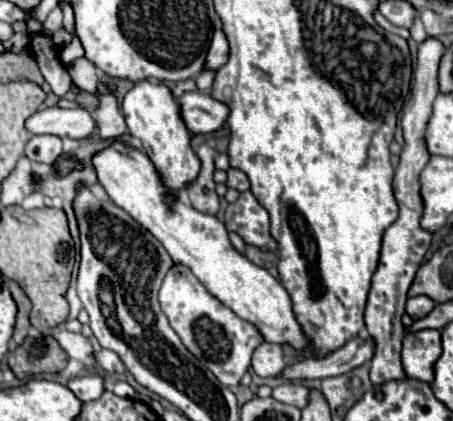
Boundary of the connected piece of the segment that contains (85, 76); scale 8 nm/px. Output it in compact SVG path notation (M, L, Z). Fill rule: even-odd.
M78 58L74 60L70 66L68 66L68 72L72 76L72 82L82 88L82 90L88 90L88 92L94 92L96 90L96 84L100 82L98 80L98 70L96 66L86 60L86 58Z

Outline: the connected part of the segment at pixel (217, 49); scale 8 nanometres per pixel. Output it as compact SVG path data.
M216 30L212 44L210 44L210 50L208 50L206 70L218 70L226 62L228 62L228 40L222 30Z

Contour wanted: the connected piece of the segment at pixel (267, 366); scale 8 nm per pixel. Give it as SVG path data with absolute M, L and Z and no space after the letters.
M262 342L252 354L252 368L258 376L278 376L286 368L282 346Z

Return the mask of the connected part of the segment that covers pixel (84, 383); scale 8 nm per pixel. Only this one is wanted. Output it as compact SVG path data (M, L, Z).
M80 376L80 378L72 378L72 380L68 380L66 386L74 392L74 396L80 402L96 400L104 392L104 380L102 380L102 376Z

